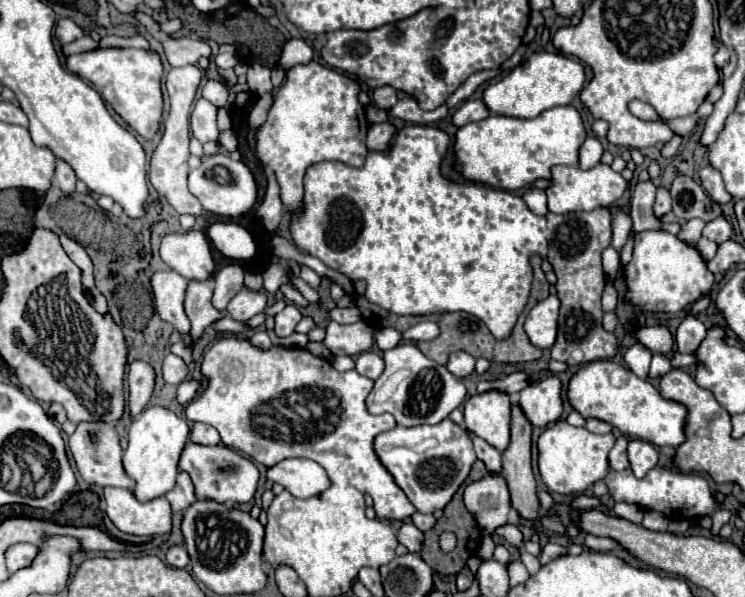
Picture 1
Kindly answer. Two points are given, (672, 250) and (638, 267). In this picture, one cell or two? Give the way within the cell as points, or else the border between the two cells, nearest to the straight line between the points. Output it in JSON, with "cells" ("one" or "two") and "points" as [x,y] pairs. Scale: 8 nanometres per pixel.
{"cells":"one","points":[[639,264]]}

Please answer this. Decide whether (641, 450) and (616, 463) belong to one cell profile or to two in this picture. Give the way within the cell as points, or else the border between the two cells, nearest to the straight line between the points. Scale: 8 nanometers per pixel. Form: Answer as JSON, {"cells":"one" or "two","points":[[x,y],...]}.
{"cells":"two","points":[[630,468],[627,448],[629,442],[631,441],[631,438]]}

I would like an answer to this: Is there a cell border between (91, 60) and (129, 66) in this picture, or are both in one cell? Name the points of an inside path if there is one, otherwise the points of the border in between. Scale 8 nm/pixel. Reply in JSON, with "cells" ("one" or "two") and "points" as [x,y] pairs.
{"cells":"one","points":[[106,63]]}

